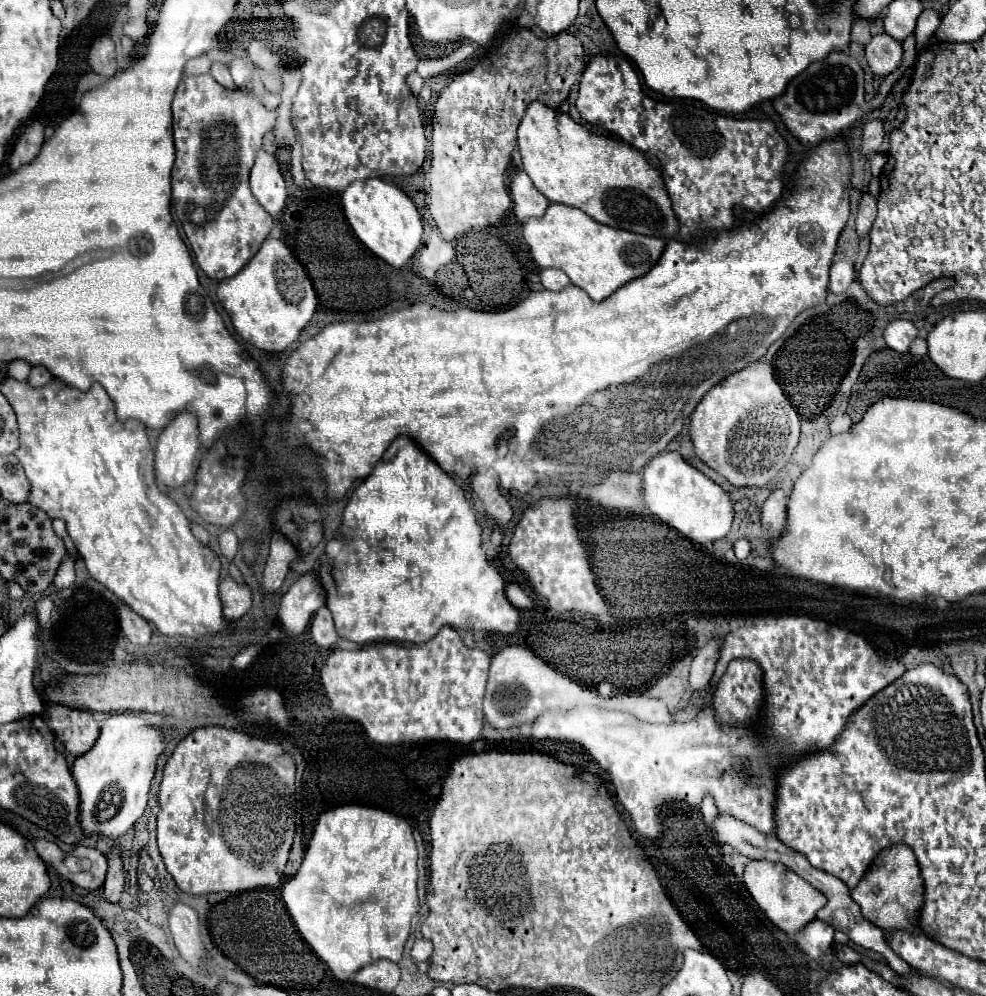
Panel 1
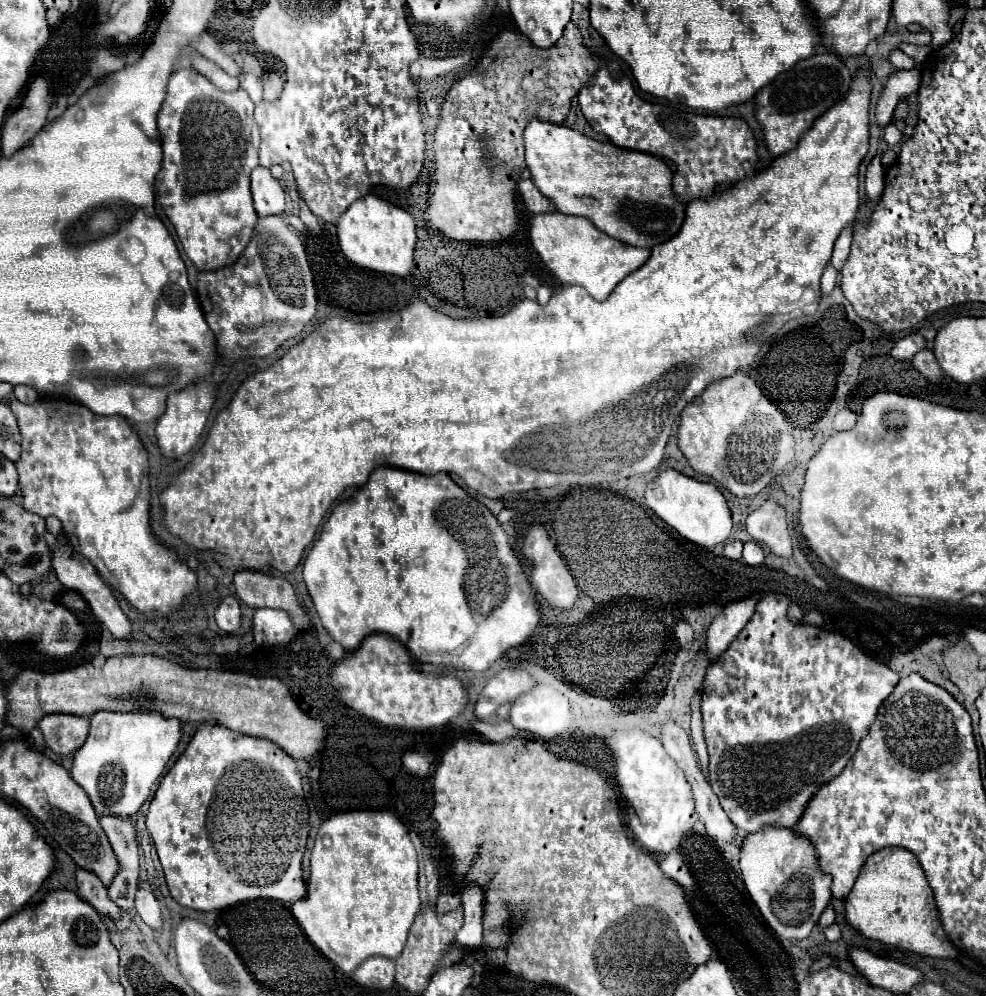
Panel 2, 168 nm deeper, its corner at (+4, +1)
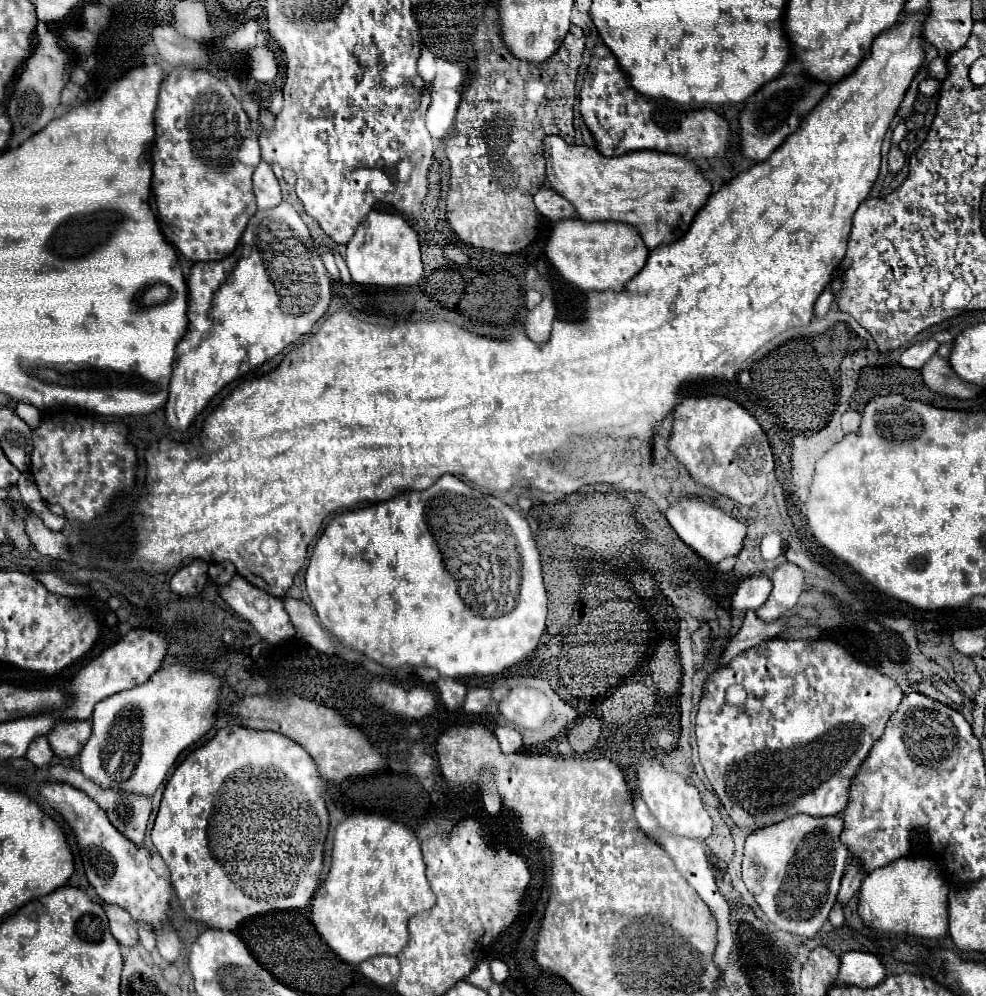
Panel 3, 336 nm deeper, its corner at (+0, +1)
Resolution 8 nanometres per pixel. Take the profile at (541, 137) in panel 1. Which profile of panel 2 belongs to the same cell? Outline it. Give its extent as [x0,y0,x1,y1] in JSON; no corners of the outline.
[524,119,684,249]

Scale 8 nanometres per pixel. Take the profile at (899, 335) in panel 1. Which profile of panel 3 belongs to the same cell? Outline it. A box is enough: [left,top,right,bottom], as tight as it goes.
[900,341,938,369]

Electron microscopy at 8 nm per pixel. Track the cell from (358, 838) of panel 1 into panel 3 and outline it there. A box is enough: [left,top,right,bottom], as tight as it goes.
[312,815,436,963]

